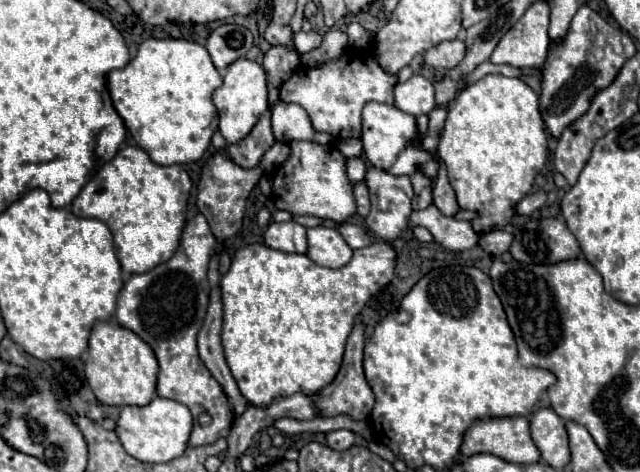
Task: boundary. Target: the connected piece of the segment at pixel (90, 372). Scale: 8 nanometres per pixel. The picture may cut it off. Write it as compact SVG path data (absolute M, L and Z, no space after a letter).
M97 321L89 337L89 357L85 375L101 403L107 405L147 405L155 395L157 359L153 349L131 329L113 321Z

